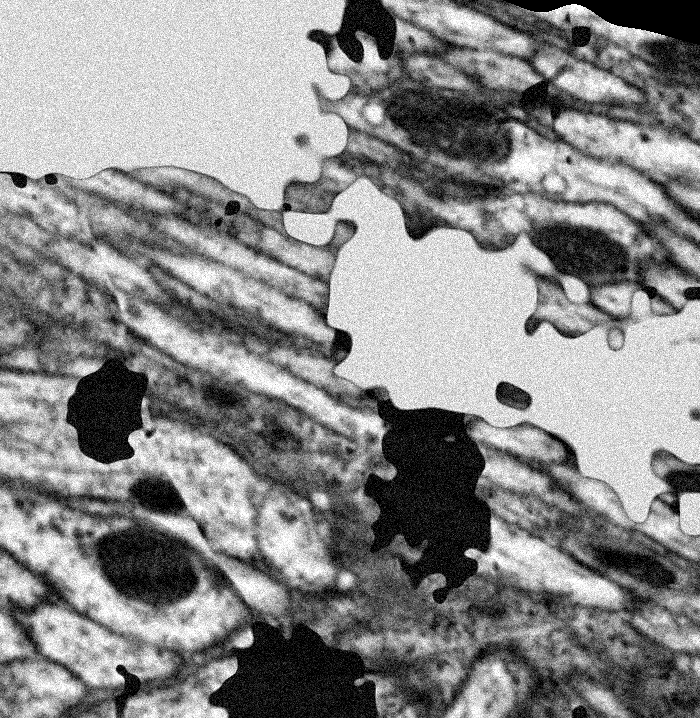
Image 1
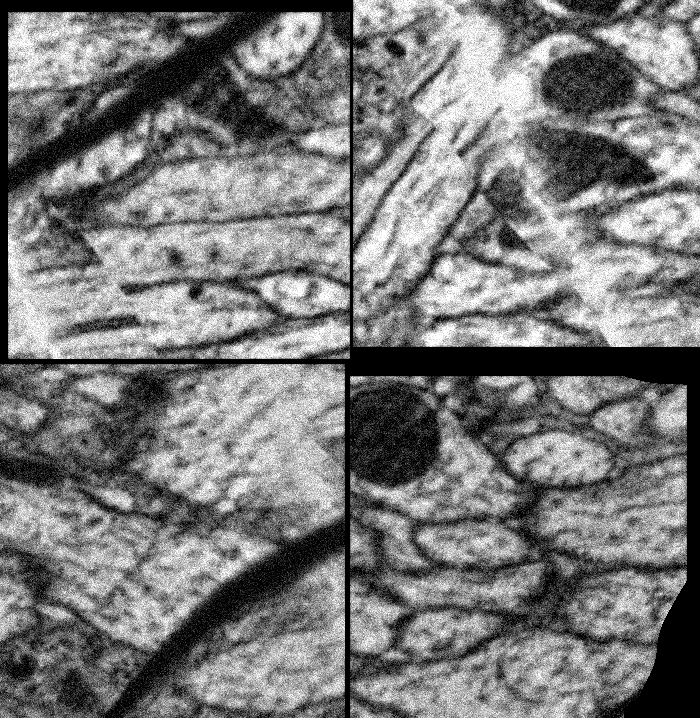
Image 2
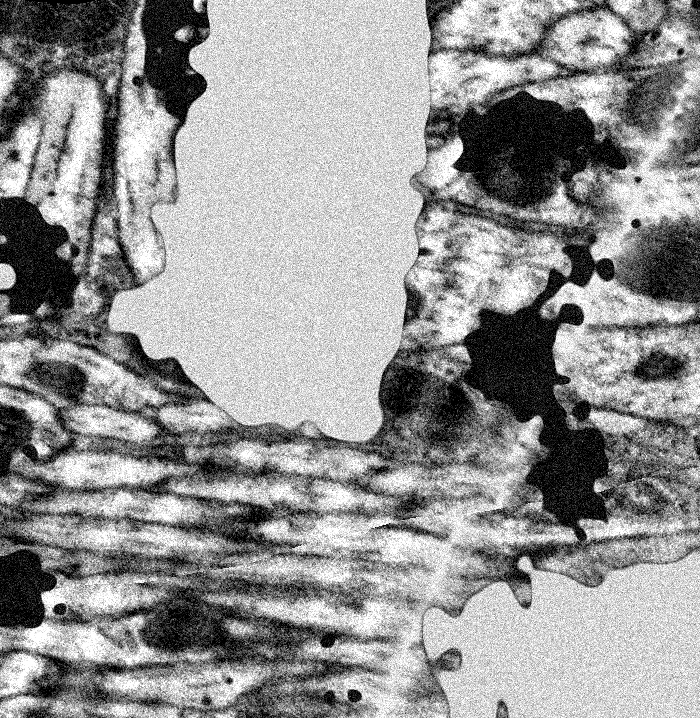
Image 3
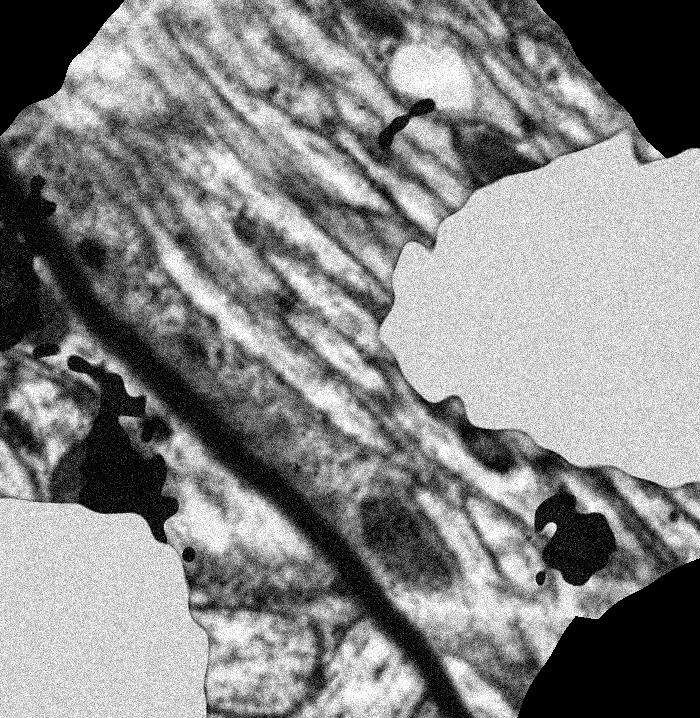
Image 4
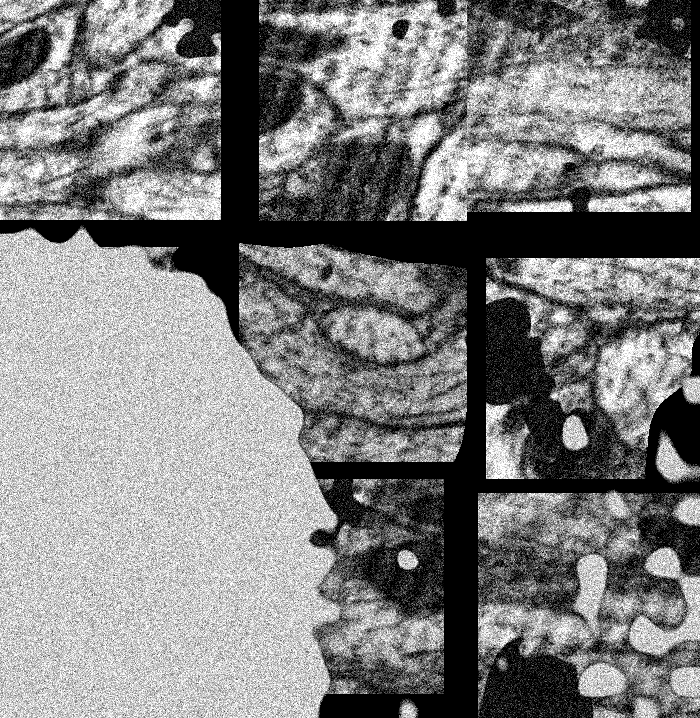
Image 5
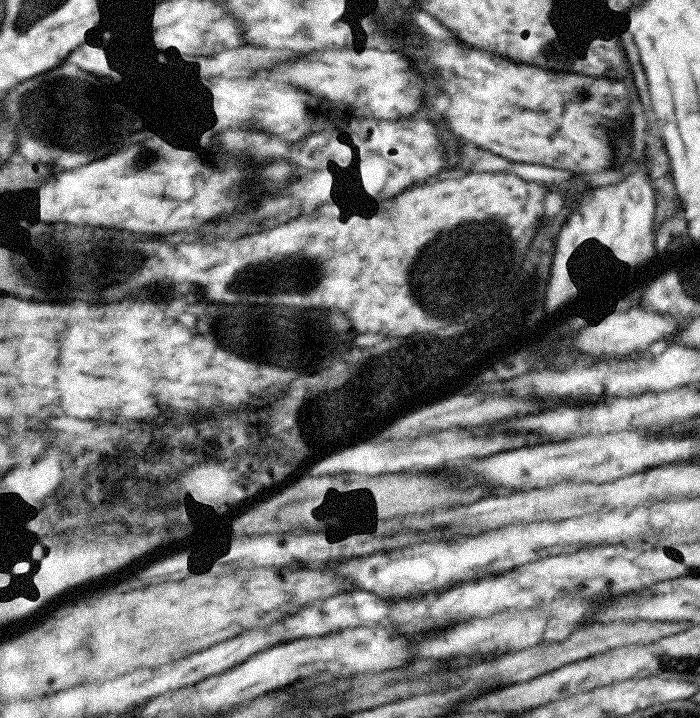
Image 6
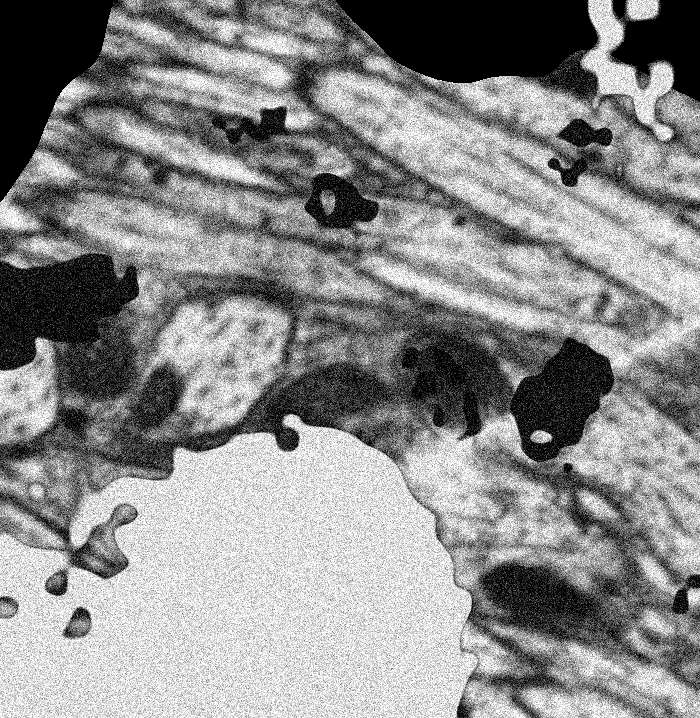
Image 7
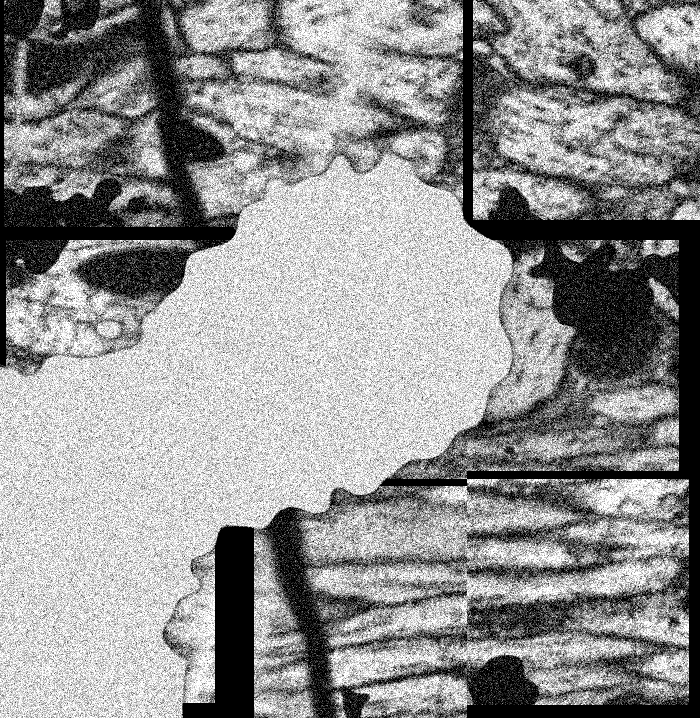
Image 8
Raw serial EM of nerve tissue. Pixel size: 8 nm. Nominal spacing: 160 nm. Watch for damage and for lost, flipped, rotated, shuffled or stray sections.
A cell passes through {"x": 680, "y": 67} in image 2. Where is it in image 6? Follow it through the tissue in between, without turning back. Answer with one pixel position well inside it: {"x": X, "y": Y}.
{"x": 197, "y": 26}

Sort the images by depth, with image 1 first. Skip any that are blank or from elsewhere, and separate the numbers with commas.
1, 4, 3, 6, 8, 5, 7, 2

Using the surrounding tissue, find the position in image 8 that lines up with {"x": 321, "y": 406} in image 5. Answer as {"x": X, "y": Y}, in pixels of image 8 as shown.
{"x": 633, "y": 97}

